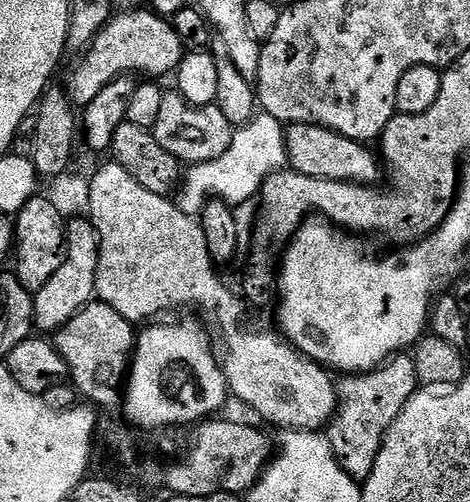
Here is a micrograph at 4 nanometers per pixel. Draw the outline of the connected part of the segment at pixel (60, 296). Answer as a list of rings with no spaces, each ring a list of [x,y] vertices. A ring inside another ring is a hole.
[[[90,219],[66,221],[67,242],[61,262],[61,270],[49,278],[35,298],[35,328],[43,334],[54,334],[65,322],[69,322],[87,304],[92,303],[96,295],[95,279],[97,278],[97,258],[99,257],[99,235]]]

